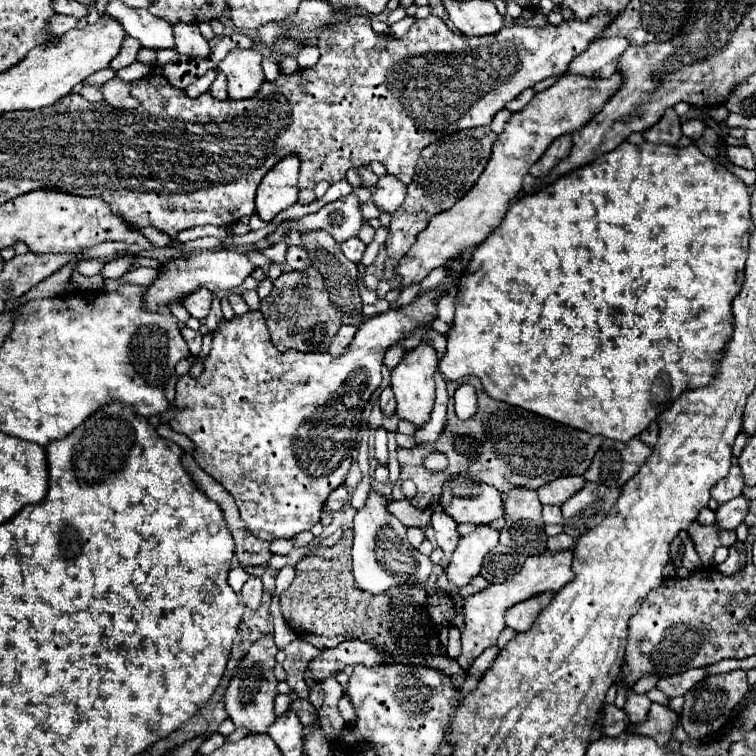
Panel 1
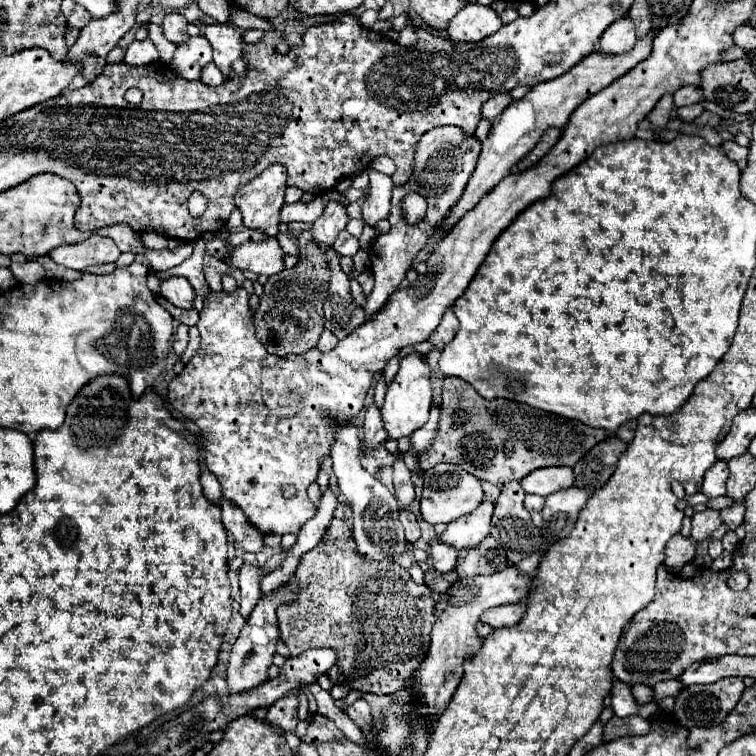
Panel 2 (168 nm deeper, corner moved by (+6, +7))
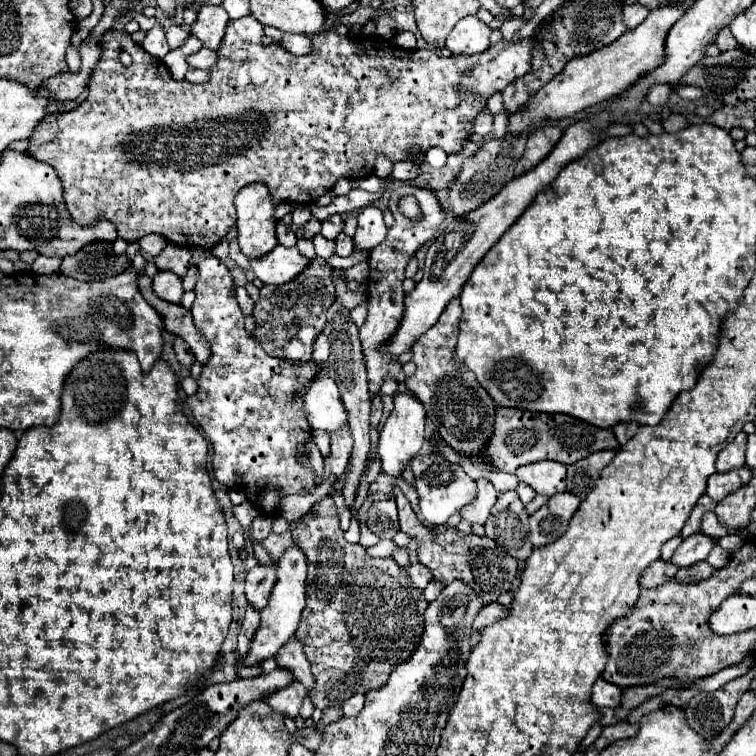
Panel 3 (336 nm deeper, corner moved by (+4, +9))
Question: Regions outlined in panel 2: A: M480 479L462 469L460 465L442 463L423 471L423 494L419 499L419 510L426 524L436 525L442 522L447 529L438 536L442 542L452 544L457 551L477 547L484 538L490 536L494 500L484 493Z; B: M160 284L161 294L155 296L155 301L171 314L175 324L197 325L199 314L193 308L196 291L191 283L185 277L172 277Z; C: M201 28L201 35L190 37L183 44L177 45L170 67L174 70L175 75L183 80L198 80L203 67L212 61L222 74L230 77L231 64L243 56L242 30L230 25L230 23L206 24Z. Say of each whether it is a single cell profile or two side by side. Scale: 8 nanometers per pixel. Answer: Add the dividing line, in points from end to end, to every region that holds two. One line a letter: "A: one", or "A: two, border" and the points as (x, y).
A: two, border (484, 493), (477, 506), (468, 513), (453, 518), (447, 524)
B: two, border (160, 295), (172, 305), (192, 308)
C: two, border (201, 35), (210, 45), (212, 60)

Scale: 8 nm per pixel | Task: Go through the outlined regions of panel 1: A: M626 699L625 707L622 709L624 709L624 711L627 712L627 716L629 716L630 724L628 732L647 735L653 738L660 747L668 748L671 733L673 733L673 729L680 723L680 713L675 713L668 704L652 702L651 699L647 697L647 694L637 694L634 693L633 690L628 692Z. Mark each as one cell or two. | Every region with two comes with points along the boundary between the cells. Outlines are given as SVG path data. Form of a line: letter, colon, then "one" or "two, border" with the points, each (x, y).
A: two, border (652, 702), (647, 718), (642, 723), (630, 724)

